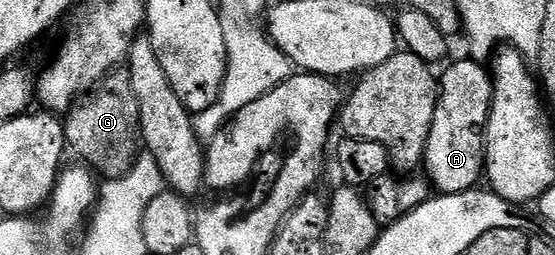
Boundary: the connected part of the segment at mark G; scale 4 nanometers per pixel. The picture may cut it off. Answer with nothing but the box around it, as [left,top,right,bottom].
[64,69,140,180]

